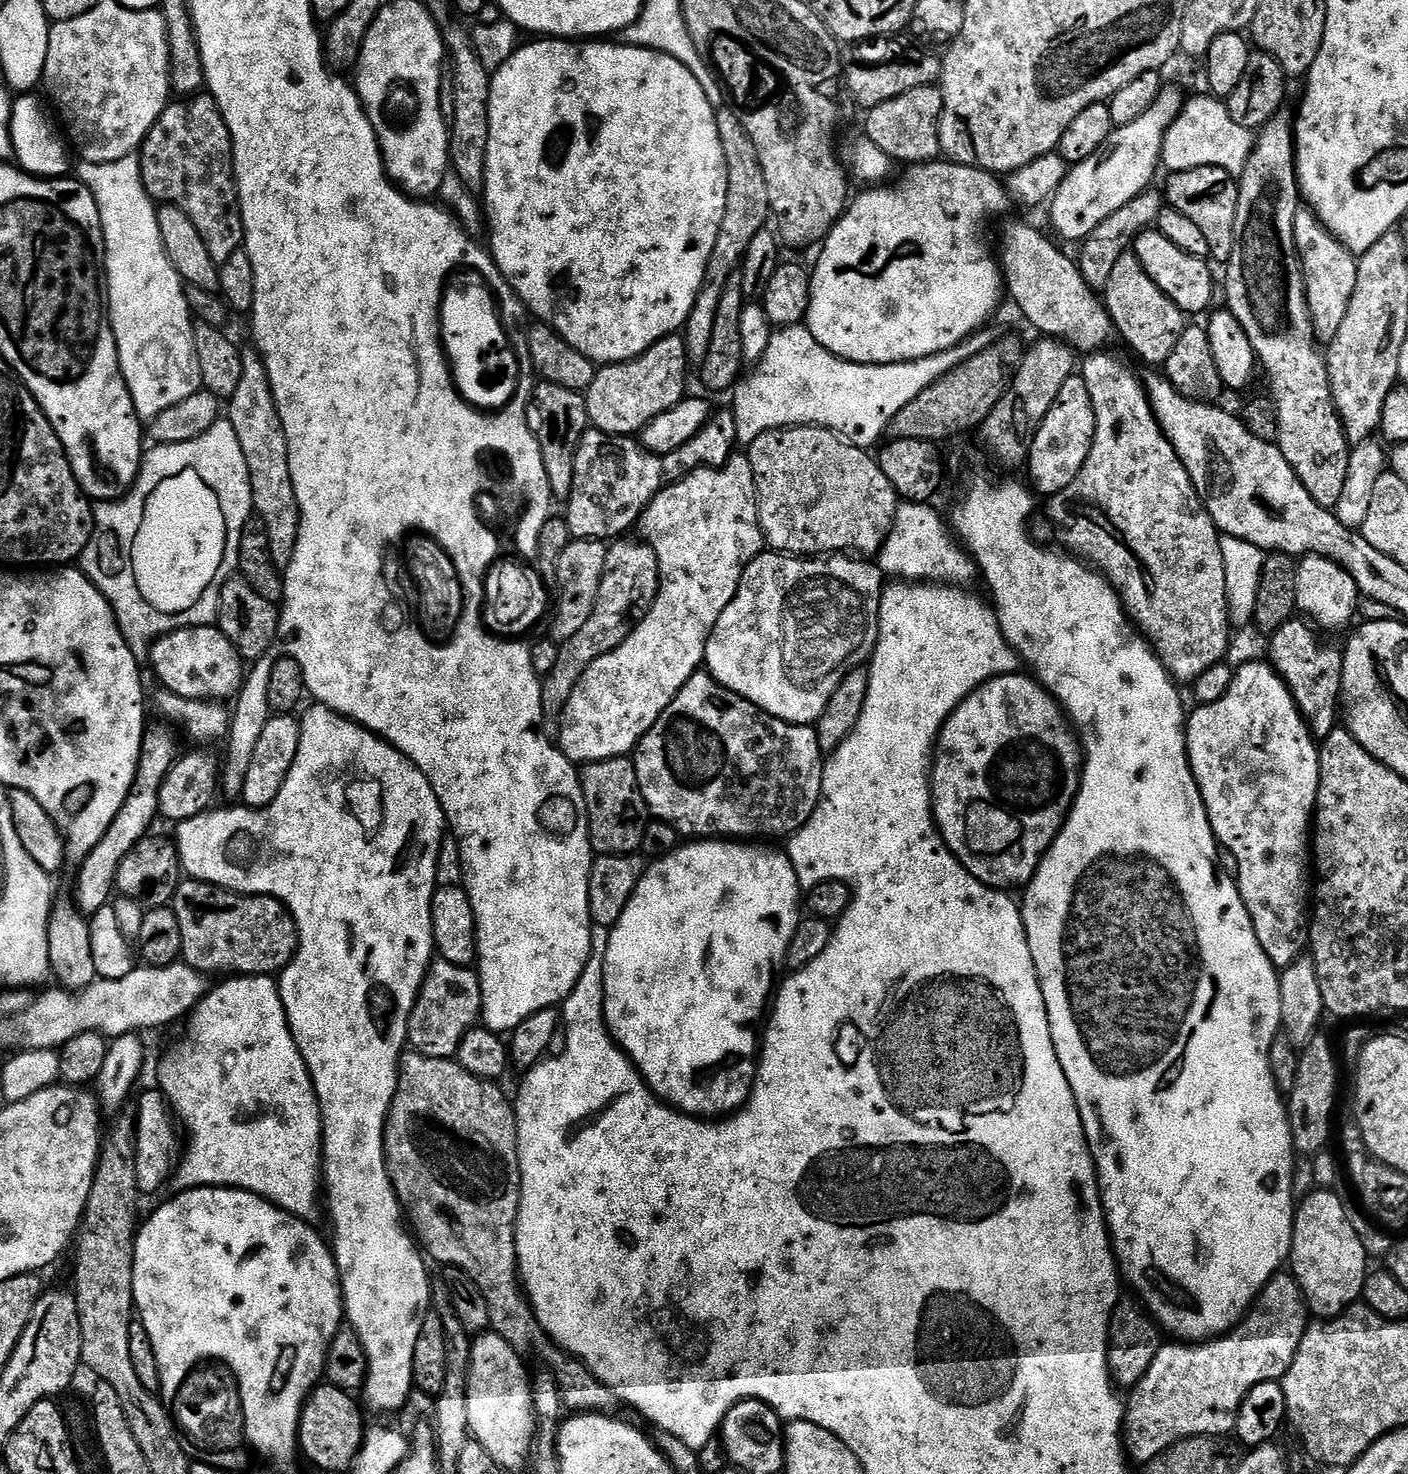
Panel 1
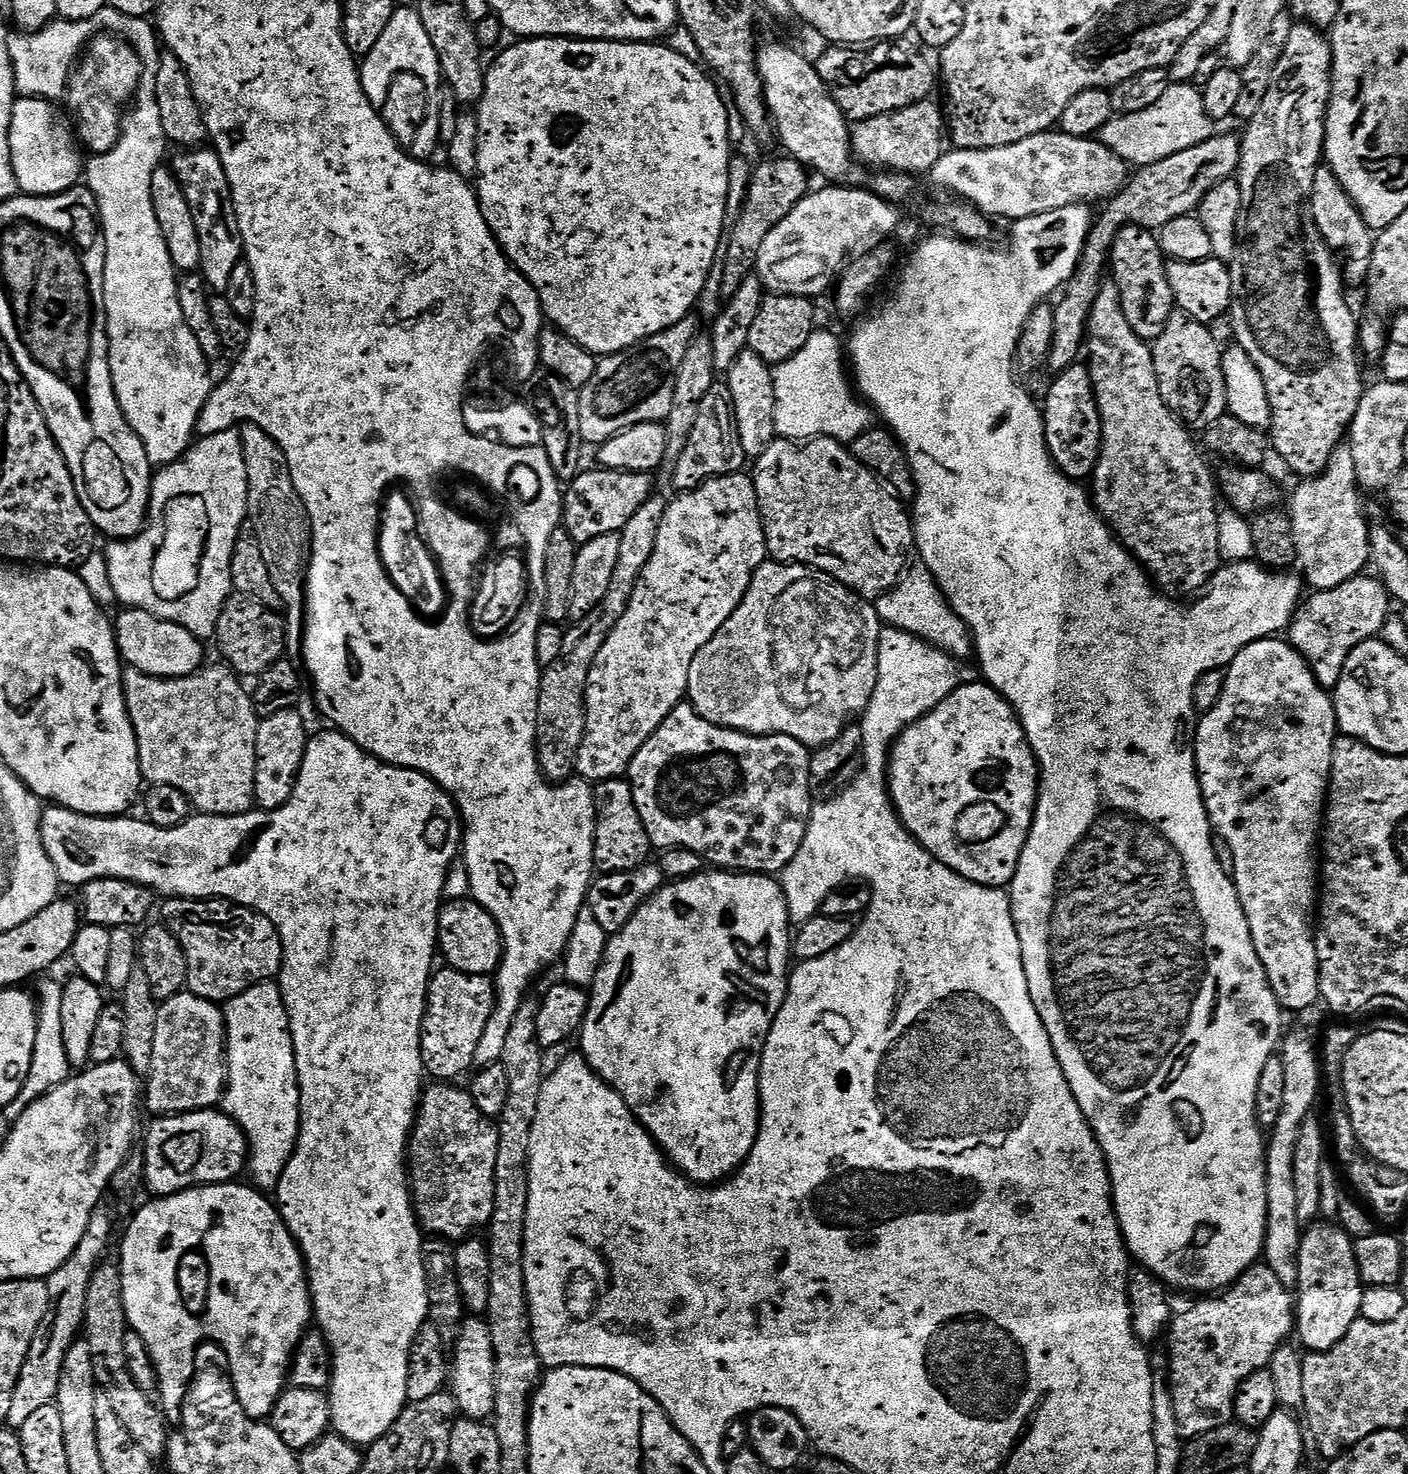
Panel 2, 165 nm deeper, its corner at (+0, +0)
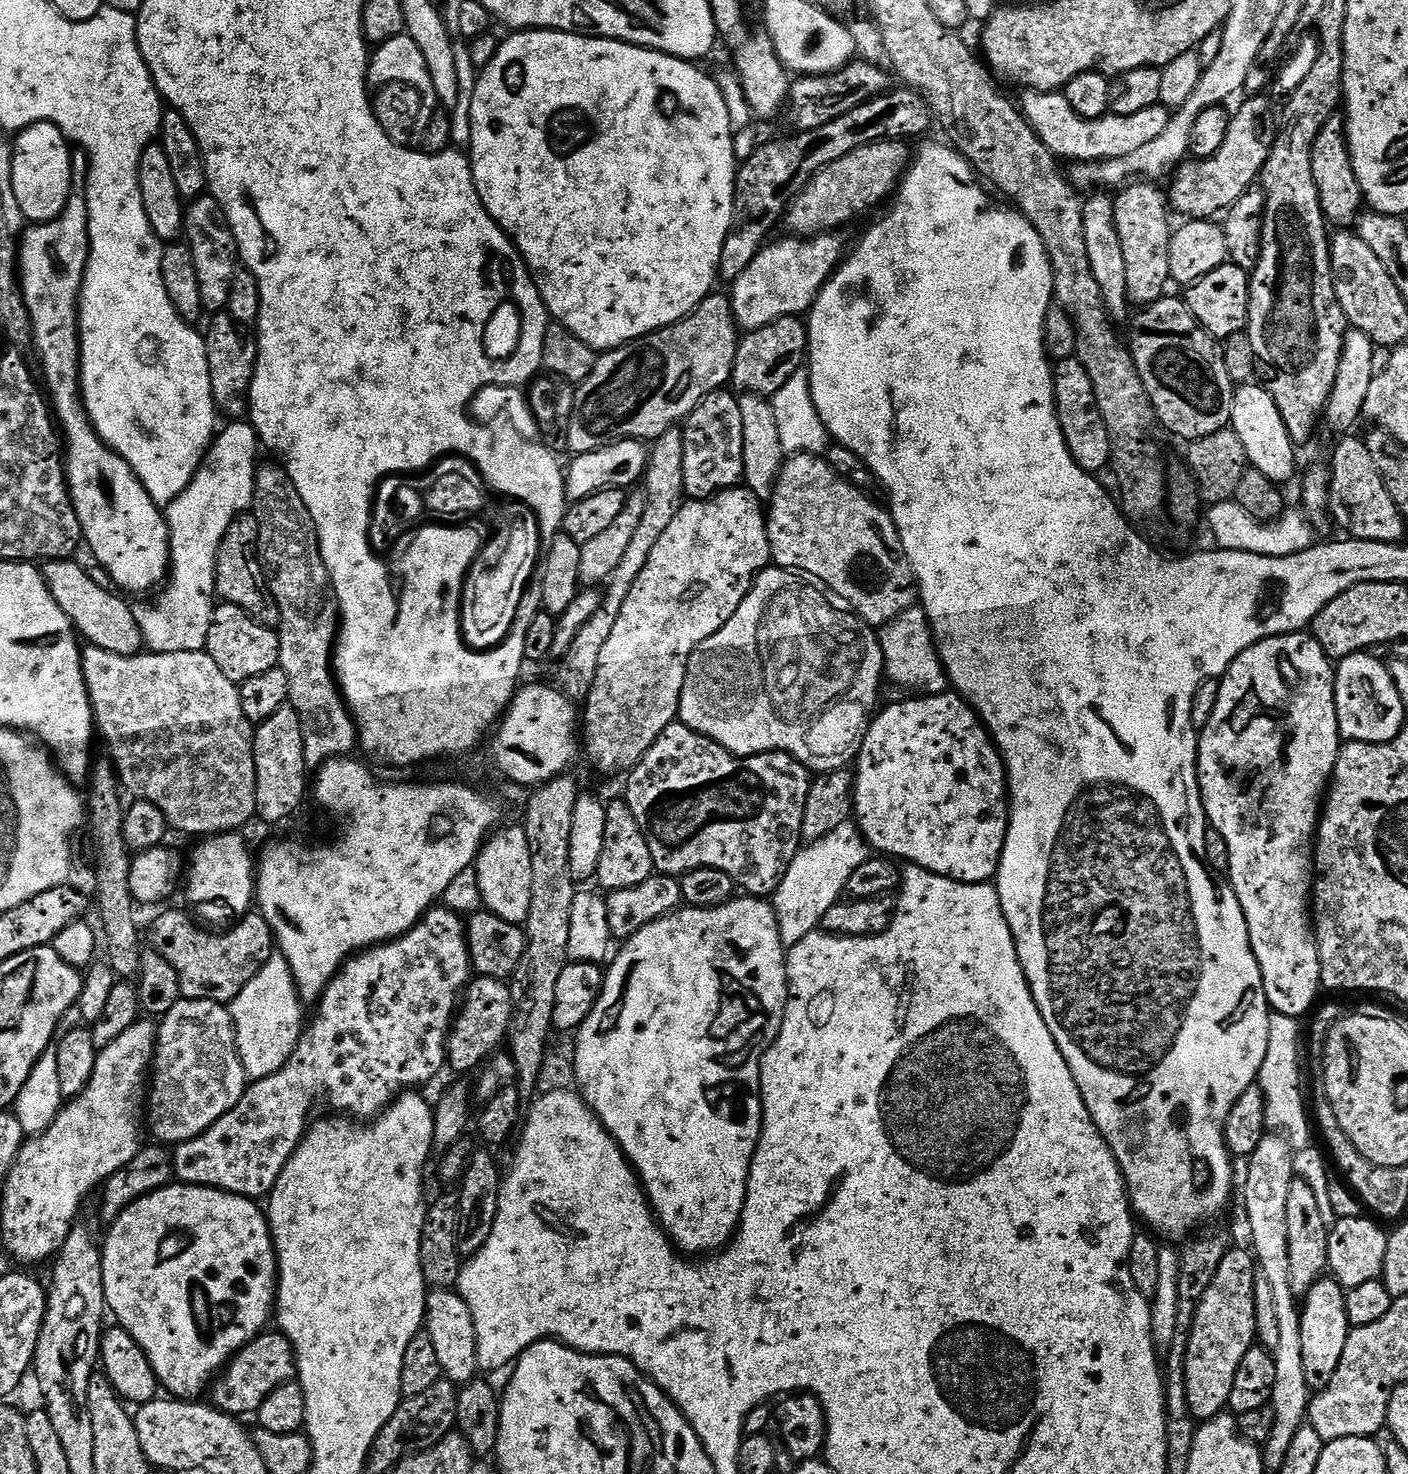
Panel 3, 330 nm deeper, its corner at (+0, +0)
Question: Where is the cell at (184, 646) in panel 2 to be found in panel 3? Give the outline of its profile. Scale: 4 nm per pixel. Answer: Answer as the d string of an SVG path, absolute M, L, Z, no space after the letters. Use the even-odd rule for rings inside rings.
M75 559L49 560L43 565L44 581L54 602L58 602L62 614L70 618L73 629L81 637L84 635L91 647L119 656L137 655L142 648L142 637L133 605L128 605L123 595L107 592L82 565L76 563Z

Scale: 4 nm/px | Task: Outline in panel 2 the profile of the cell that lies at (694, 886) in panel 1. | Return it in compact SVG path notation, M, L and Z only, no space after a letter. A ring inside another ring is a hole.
M705 870L694 874L685 880L674 880L665 883L664 887L659 888L657 892L649 897L647 901L630 918L630 922L626 922L626 926L621 932L615 933L607 941L607 948L604 951L603 960L600 964L596 977L593 978L590 987L590 995L588 998L588 1012L584 1015L584 1025L578 1033L578 1041L580 1040L579 1051L582 1053L588 1065L592 1067L593 1072L602 1077L613 1092L619 1094L621 1101L626 1107L636 1115L636 1121L642 1125L652 1139L660 1145L665 1157L670 1161L673 1168L680 1173L681 1176L687 1176L693 1184L701 1186L711 1186L719 1184L731 1177L733 1173L739 1169L740 1165L748 1158L748 1154L756 1141L756 1134L760 1129L760 1051L763 1049L764 1040L770 1034L770 1026L774 1022L774 1018L778 1014L778 1010L782 1010L782 1002L788 993L788 978L790 975L790 917L788 915L788 907L786 906L786 898L784 897L784 889L780 886L779 879L773 878L768 874L759 872L733 872L731 870Z

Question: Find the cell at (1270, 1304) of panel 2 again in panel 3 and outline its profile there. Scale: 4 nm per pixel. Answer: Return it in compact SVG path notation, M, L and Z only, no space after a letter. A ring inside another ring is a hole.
M1233 1247L1221 1259L1218 1270L1214 1274L1214 1278L1210 1282L1210 1286L1205 1292L1201 1292L1198 1299L1195 1301L1194 1309L1196 1308L1196 1321L1192 1324L1192 1333L1188 1336L1188 1353L1182 1356L1182 1371L1184 1374L1184 1401L1188 1403L1188 1415L1197 1422L1205 1420L1213 1420L1215 1416L1221 1415L1228 1408L1228 1399L1230 1398L1230 1390L1234 1386L1234 1374L1238 1374L1238 1366L1242 1362L1242 1358L1246 1354L1248 1348L1253 1347L1254 1341L1257 1339L1256 1329L1256 1310L1258 1301L1252 1297L1252 1268L1254 1272L1254 1256L1251 1251Z

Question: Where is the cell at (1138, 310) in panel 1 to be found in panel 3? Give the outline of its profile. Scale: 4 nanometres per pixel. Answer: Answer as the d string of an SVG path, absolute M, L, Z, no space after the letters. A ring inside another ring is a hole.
M1132 182L1115 193L1112 210L1122 258L1126 266L1128 299L1133 305L1152 304L1165 295L1164 283L1169 283L1168 247L1173 229L1168 228L1169 209L1166 196L1152 182ZM1165 208L1165 209L1164 209Z

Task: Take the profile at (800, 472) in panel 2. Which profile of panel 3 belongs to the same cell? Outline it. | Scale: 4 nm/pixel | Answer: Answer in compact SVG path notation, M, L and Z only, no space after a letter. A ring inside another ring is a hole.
M792 454L785 459L776 477L776 486L772 489L772 499L766 508L772 560L779 567L795 569L805 577L813 576L808 577L813 581L821 580L816 582L825 589L833 588L849 604L845 605L869 628L879 630L898 618L898 614L913 607L914 577L902 555L900 535L891 511L884 506L879 508L866 493L859 492L854 485L848 483L852 482L841 476L819 455Z

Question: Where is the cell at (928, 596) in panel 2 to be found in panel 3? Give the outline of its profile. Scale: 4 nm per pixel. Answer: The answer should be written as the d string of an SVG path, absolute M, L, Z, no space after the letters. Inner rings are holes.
M913 606L898 618L879 629L878 639L884 659L884 676L892 679L898 687L917 688L920 694L940 694L946 688L946 673L940 665L940 655L932 638L932 627L923 608Z

